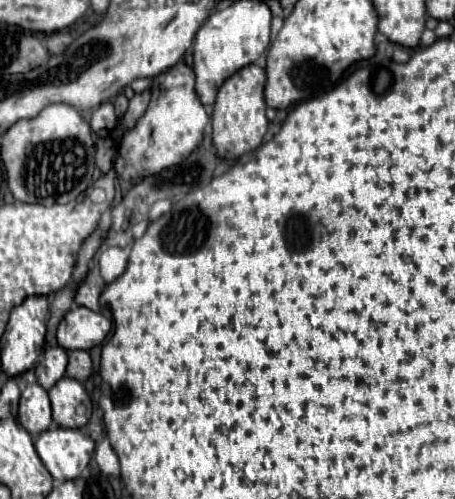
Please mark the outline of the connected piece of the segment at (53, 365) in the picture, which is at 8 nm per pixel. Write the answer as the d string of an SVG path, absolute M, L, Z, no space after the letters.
M47 347L41 361L35 367L35 377L37 381L45 387L51 389L61 377L65 377L67 369L67 351L57 347Z

